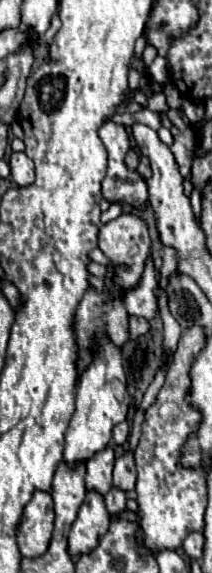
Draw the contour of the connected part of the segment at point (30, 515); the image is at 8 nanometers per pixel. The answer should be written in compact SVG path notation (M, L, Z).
M35 491L23 509L23 519L17 525L17 545L23 557L43 555L53 533L53 499L47 491Z

